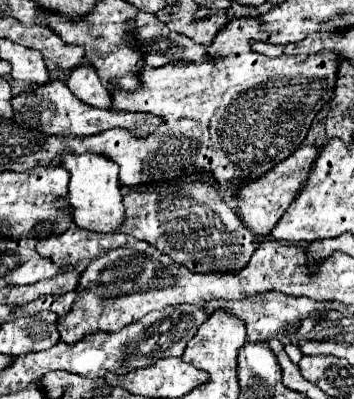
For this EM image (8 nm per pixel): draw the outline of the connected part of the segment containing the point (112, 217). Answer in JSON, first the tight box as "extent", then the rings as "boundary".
{"extent":[62,154,124,234],"boundary":[[[62,154],[64,168],[70,172],[70,184],[68,184],[68,200],[74,208],[74,222],[78,228],[98,232],[98,234],[112,234],[118,232],[118,226],[122,226],[124,218],[124,206],[122,206],[122,194],[118,184],[118,166],[100,154]]]}

